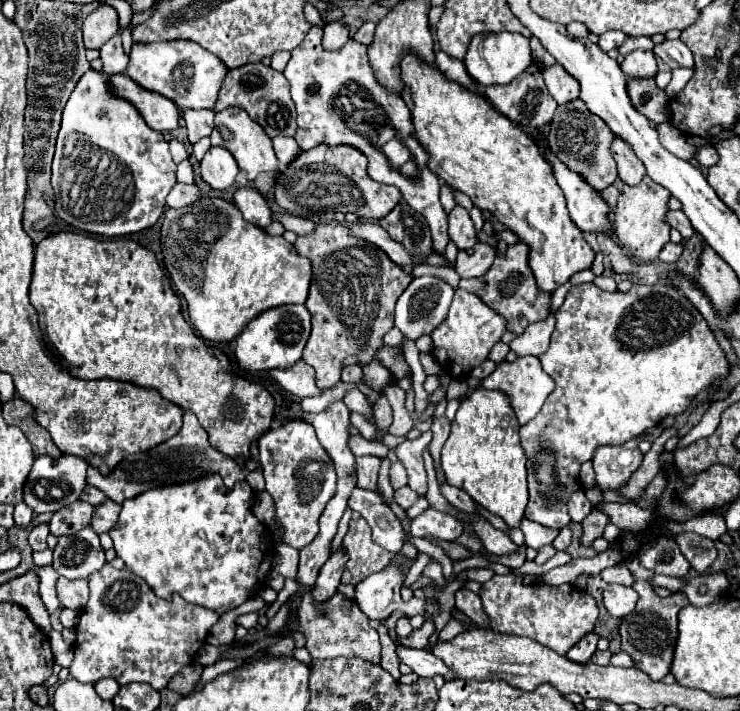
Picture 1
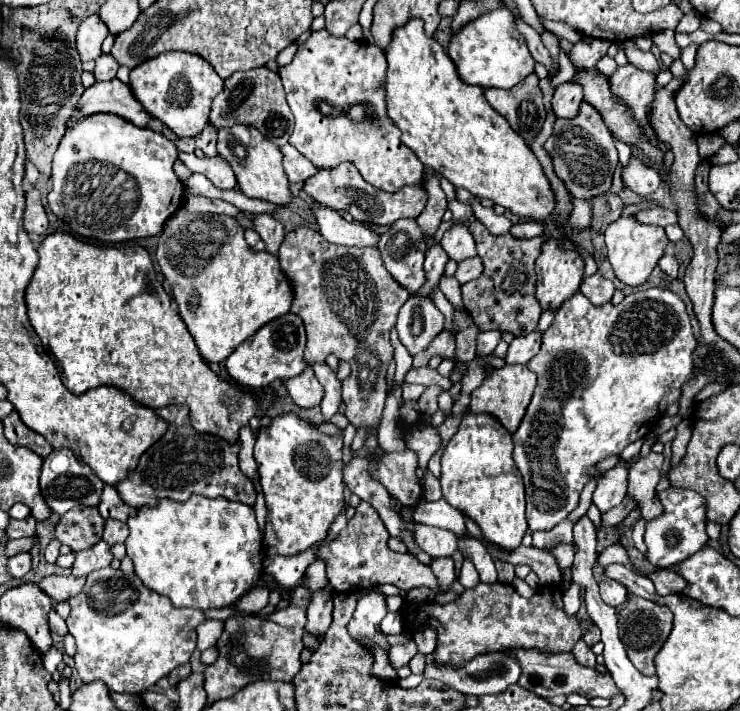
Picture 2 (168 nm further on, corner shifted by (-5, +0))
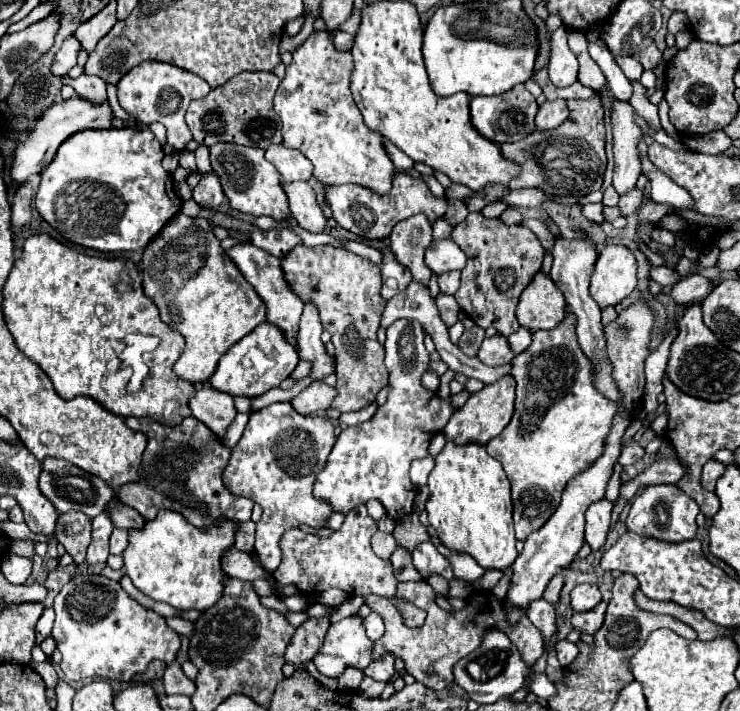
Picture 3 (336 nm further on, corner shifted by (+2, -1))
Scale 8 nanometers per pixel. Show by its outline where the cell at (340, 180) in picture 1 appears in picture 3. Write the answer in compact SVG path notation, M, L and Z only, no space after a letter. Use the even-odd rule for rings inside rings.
M397 174L393 178L393 186L389 194L373 194L373 190L357 184L341 184L341 186L329 186L327 188L327 200L333 210L333 218L337 224L365 240L383 240L389 238L393 226L409 216L425 214L429 224L433 224L437 218L443 218L447 210L447 200L437 198L431 194L427 184L421 178L411 178L407 174Z

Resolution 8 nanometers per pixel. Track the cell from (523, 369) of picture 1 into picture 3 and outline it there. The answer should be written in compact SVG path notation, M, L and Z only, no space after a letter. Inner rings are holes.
M505 376L495 384L487 384L483 390L471 394L471 398L451 416L447 426L443 428L445 440L453 444L487 444L491 438L503 432L513 416L513 402L515 402L515 380Z

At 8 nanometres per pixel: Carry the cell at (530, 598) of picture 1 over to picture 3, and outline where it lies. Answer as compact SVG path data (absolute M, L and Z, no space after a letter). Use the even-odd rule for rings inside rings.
M425 580L399 582L397 596L403 600L409 600L415 606L419 606L421 610L425 610L427 620L421 628L407 628L401 622L401 614L395 610L395 606L389 600L377 598L377 596L365 596L365 604L373 612L377 612L385 624L385 634L373 644L373 660L381 658L383 654L393 654L395 658L401 658L405 662L407 674L411 674L417 682L421 682L423 686L427 686L431 690L443 690L445 686L449 686L453 682L453 666L461 658L465 658L469 652L479 648L481 638L489 628L503 630L509 636L509 640L513 640L513 644L521 650L523 660L529 664L537 662L537 658L543 654L541 632L529 622L527 616L523 616L517 626L509 628L505 622L505 602L497 600L491 592L477 592L475 596L471 596L467 600L467 606L463 610L451 612L451 614L437 606L433 588Z

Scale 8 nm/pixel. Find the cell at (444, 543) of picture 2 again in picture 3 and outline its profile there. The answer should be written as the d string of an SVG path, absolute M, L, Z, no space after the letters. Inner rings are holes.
M421 542L421 544L413 550L411 558L413 558L413 566L415 566L417 572L423 576L423 580L427 580L427 578L433 576L433 574L439 574L439 576L443 576L443 578L447 578L447 580L453 578L453 568L451 568L451 564L447 562L447 558L443 558L443 556L437 552L437 548L435 548L431 542Z

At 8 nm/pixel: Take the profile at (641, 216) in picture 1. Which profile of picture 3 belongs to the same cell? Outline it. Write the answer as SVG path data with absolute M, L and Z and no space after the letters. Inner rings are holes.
M605 246L599 252L589 294L599 308L617 306L637 286L637 264L625 246Z

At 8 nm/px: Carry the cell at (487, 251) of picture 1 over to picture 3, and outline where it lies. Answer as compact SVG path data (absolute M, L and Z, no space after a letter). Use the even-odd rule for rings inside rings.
M445 272L437 276L437 284L443 294L455 294L459 282L461 282L461 272Z

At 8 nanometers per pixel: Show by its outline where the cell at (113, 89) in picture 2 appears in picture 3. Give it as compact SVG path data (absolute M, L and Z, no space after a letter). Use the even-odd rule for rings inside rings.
M75 96L71 100L61 100L57 104L53 104L49 110L45 110L45 114L41 114L41 118L37 118L37 122L33 122L33 126L27 128L27 136L19 140L17 148L13 150L13 162L9 168L11 180L15 186L27 182L27 178L41 174L45 166L51 164L51 160L55 158L57 148L75 132L81 130L95 130L95 128L111 128L111 108L109 104L101 104L101 106L93 106L87 100Z

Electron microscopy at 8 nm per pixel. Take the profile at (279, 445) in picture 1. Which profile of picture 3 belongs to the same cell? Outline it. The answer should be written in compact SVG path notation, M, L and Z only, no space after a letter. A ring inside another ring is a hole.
M279 402L249 414L241 440L231 448L229 464L223 470L223 484L231 494L251 498L263 508L263 516L255 528L255 554L267 572L273 572L281 562L279 538L283 532L299 524L321 528L327 516L333 514L329 504L313 498L317 470L323 470L333 444L335 426L329 416L303 416L293 410L291 402ZM283 436L287 436L289 444L283 442L275 452L273 444Z

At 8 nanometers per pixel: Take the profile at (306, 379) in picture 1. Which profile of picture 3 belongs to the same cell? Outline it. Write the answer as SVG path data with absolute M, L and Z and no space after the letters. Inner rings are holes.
M317 380L307 390L303 390L297 398L293 398L291 404L299 414L313 414L319 410L329 410L335 396L337 396L335 388Z

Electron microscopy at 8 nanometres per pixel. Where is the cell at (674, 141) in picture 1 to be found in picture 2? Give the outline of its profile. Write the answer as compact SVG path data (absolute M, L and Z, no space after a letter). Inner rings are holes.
M700 135L698 137L698 155L702 159L714 155L720 147L724 145L724 141L720 137L710 137L710 135Z

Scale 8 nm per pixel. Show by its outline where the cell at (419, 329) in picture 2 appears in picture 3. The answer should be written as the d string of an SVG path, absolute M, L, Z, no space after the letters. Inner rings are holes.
M401 318L401 320L393 322L393 326L387 328L387 340L385 340L385 366L389 372L387 402L375 412L375 416L371 420L357 424L357 426L349 426L339 434L335 446L327 458L325 468L317 474L315 484L313 484L313 496L317 496L323 502L329 502L329 506L333 506L333 512L347 514L349 508L357 508L371 498L375 498L383 504L383 508L391 520L399 520L401 516L413 512L413 498L417 494L417 488L409 478L409 464L415 458L427 456L431 438L445 428L447 420L455 412L455 408L451 406L451 398L443 400L435 392L423 388L421 376L429 366L429 362L425 362L425 354L429 354L429 352L425 352L423 328L419 322ZM359 426L361 426L361 460L359 460Z

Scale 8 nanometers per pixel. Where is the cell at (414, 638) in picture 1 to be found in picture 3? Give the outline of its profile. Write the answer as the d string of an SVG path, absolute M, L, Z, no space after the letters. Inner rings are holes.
M391 654L381 656L365 668L365 674L377 682L389 682L395 674L395 658Z

